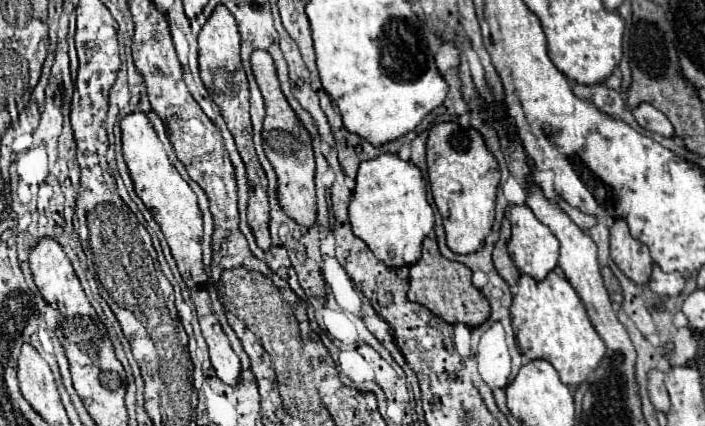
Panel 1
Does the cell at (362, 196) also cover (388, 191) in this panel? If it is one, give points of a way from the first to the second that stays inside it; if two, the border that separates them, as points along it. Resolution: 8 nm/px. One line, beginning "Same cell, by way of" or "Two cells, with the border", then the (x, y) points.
Same cell, by way of (375, 198)

